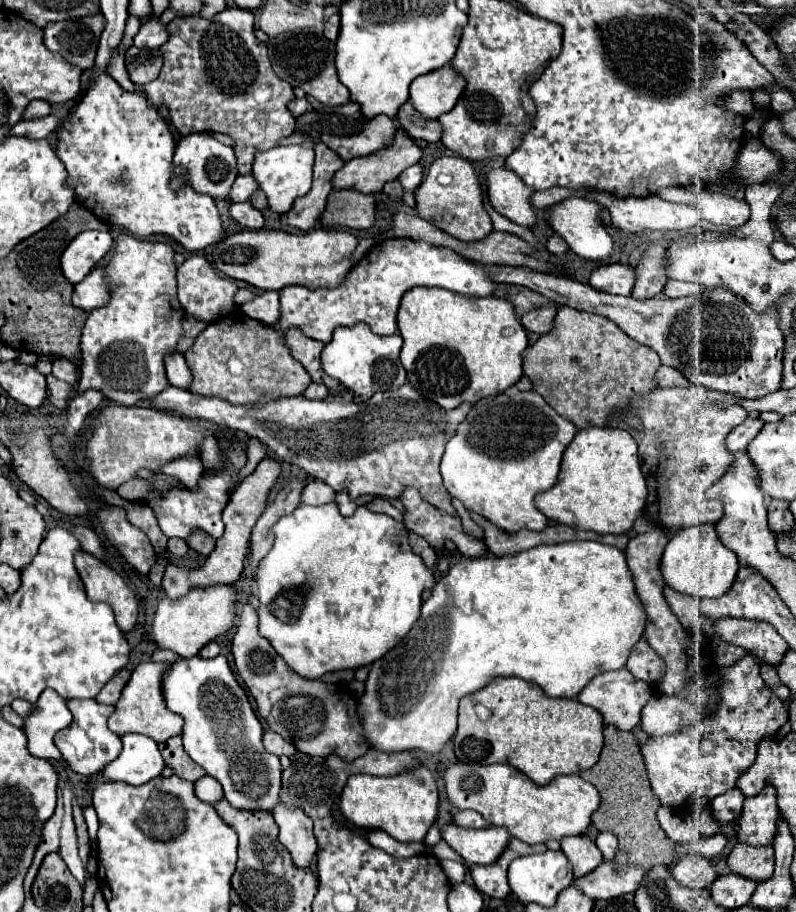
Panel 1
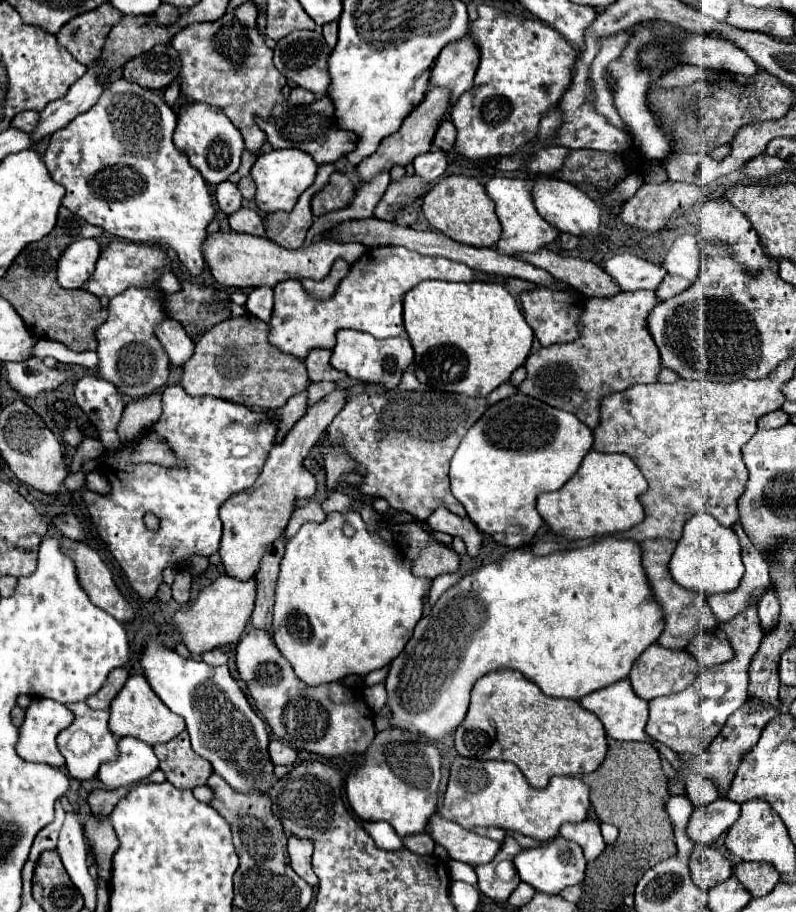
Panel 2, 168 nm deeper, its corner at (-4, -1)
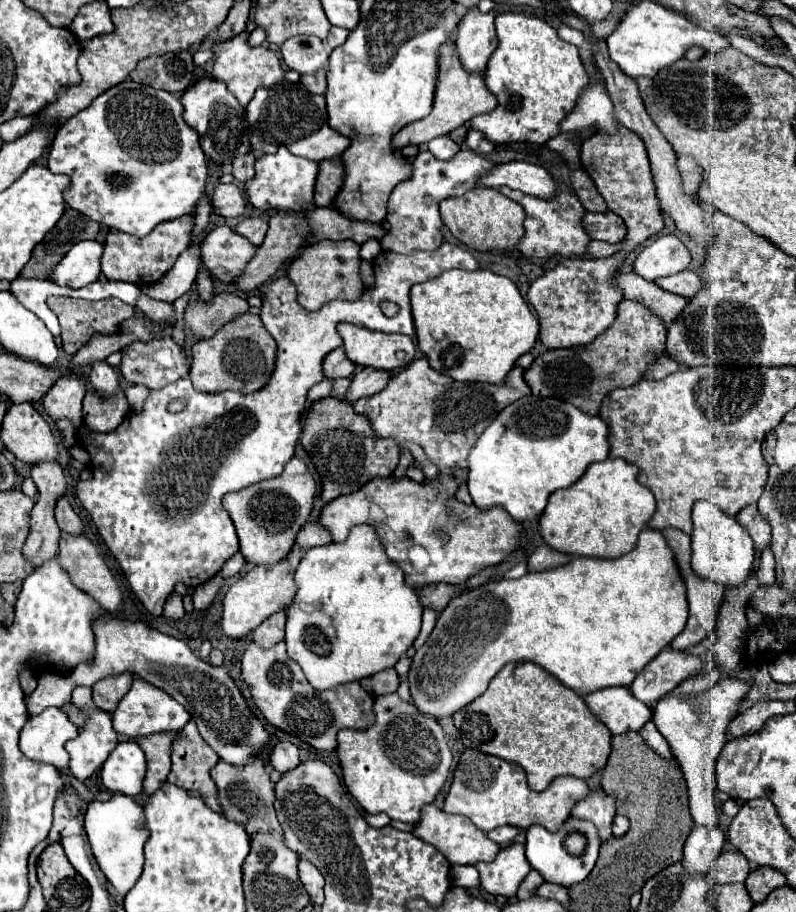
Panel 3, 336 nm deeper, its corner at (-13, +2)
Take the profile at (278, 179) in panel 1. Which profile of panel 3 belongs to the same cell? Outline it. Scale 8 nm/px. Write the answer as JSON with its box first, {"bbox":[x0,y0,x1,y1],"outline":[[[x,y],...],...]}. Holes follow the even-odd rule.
{"bbox":[244,146,318,212],"outline":[[[280,146],[276,154],[266,154],[256,160],[256,174],[244,184],[244,194],[248,202],[266,212],[266,210],[284,210],[284,212],[304,212],[314,206],[314,182],[318,176],[318,164],[294,154],[288,154],[288,148]]]}

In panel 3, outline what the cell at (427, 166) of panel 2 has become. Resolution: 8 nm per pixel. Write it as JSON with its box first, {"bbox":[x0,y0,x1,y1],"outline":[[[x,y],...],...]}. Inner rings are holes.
{"bbox":[428,134,460,160],"outline":[[[446,134],[446,136],[440,136],[440,138],[434,138],[428,142],[428,150],[438,158],[438,160],[450,160],[458,150],[460,146],[456,146],[456,142],[452,142],[452,138]]]}

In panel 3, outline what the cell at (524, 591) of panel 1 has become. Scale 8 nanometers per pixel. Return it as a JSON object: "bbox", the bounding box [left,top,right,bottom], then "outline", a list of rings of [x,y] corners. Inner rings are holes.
{"bbox":[408,528,686,718],"outline":[[[644,528],[636,548],[620,558],[600,560],[578,556],[566,566],[546,572],[528,572],[518,580],[488,582],[452,598],[440,612],[428,642],[412,658],[408,674],[412,700],[424,714],[436,718],[452,716],[456,710],[482,696],[490,678],[504,664],[520,660],[542,666],[578,696],[610,686],[630,686],[636,674],[684,630],[686,618],[686,586],[674,552],[662,532]]]}

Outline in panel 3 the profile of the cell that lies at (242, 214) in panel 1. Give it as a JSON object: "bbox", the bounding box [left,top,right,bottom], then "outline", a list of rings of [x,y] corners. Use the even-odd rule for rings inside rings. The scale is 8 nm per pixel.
{"bbox":[236,218,268,246],"outline":[[[246,218],[236,226],[236,234],[248,238],[254,246],[260,246],[268,230],[268,222],[262,218]]]}

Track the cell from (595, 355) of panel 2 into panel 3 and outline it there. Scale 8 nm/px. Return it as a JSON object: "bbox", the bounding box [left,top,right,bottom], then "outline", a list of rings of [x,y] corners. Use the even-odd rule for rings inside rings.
{"bbox":[524,300,666,414],"outline":[[[622,300],[614,324],[594,342],[582,348],[550,350],[540,354],[530,368],[524,370],[524,380],[534,396],[554,396],[568,400],[586,414],[598,414],[604,396],[614,388],[626,388],[644,378],[646,366],[656,354],[666,348],[666,326],[646,306],[636,300]]]}

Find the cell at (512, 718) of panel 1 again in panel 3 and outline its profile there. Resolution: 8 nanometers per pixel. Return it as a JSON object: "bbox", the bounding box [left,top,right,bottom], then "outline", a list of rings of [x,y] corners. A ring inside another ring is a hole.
{"bbox":[454,662,610,790],"outline":[[[534,662],[506,664],[488,690],[454,716],[464,746],[520,764],[532,790],[544,790],[558,776],[588,780],[606,766],[610,730],[598,722],[584,700]]]}

